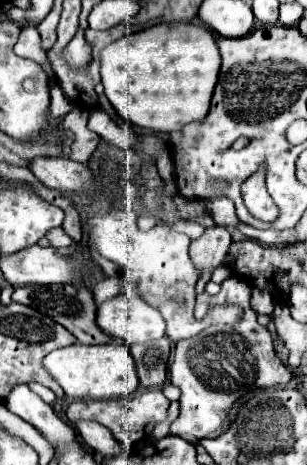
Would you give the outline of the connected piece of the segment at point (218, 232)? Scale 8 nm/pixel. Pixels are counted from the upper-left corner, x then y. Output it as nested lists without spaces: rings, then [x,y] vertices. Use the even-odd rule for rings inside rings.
[[[218,225],[208,227],[200,239],[192,241],[190,255],[194,259],[194,265],[200,271],[206,271],[206,275],[202,275],[202,279],[196,285],[196,293],[204,293],[204,285],[210,279],[210,273],[224,263],[230,245],[232,245],[230,231]]]

